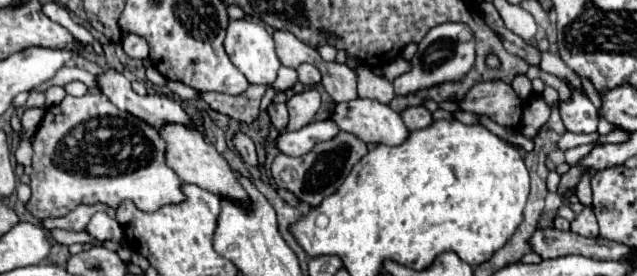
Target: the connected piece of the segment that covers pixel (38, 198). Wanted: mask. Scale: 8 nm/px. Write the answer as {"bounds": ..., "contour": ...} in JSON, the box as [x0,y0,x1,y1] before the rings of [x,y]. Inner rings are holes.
{"bounds":[26,91,184,219],"contour":[[[88,91],[82,97],[66,95],[62,103],[52,105],[46,111],[46,119],[40,123],[40,131],[34,141],[34,159],[30,173],[32,199],[26,203],[26,209],[36,219],[46,217],[64,217],[78,205],[96,205],[106,203],[118,207],[122,201],[134,201],[142,211],[156,211],[168,203],[184,201],[182,181],[178,175],[166,165],[164,159],[164,141],[158,131],[144,121],[136,119],[130,113],[118,111],[102,93]]]}

